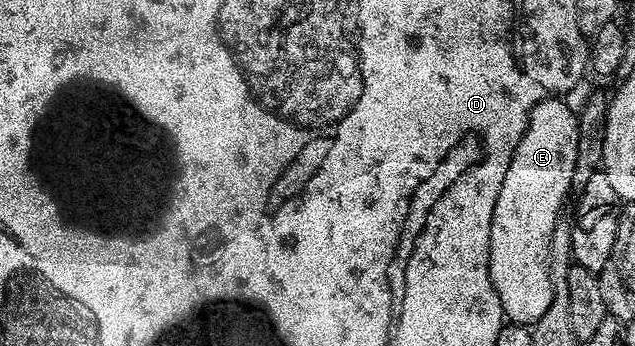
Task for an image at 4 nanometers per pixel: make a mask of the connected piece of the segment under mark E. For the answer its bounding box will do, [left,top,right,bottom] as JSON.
[490,97,577,327]

